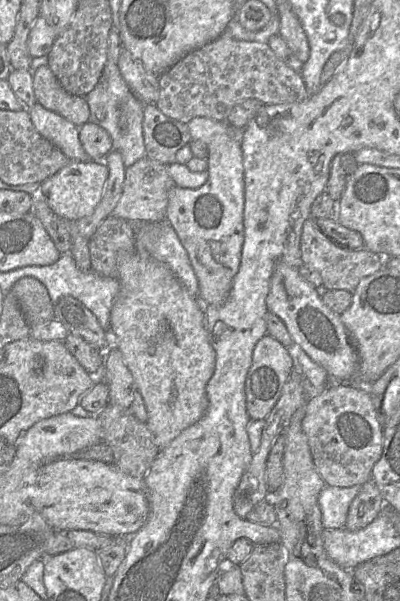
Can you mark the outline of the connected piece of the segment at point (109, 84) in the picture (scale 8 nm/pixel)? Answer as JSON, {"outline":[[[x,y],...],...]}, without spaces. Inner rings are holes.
{"outline":[[[106,61],[100,81],[84,98],[91,111],[89,122],[107,130],[113,140],[113,149],[120,152],[126,168],[146,156],[143,135],[144,104],[131,92],[117,64]],[[97,108],[104,108],[103,119],[95,116]]]}

